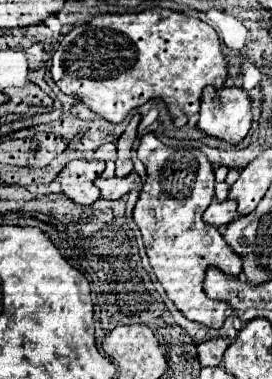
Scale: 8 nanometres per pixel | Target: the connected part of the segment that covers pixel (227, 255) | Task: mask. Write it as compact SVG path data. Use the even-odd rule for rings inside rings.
M146 134L142 138L138 158L146 166L148 178L134 206L134 222L142 232L150 266L168 298L188 320L208 328L222 328L228 306L224 302L208 300L202 290L204 274L214 266L228 276L238 276L242 272L242 264L240 258L228 250L222 234L214 226L202 222L206 204L214 200L214 168L200 150L164 146L154 134Z

